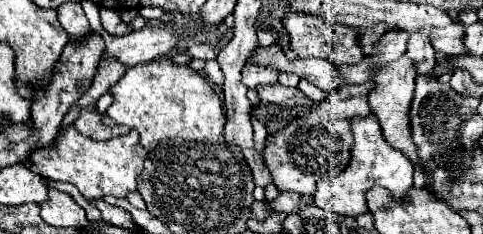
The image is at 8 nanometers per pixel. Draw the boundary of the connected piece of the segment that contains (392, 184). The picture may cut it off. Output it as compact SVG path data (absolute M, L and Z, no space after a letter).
M370 115L366 119L354 119L352 121L352 133L354 133L354 145L352 145L350 165L344 169L342 175L338 175L330 183L330 199L324 199L326 205L322 205L320 193L316 193L314 203L318 207L326 207L326 209L340 213L340 215L346 215L346 217L358 217L358 215L368 213L366 191L374 185L384 187L392 199L406 199L408 191L412 189L414 165L410 159L406 159L402 155L402 151L398 151L396 147L392 147L384 139L382 129L378 125L378 119L374 119L374 115Z

